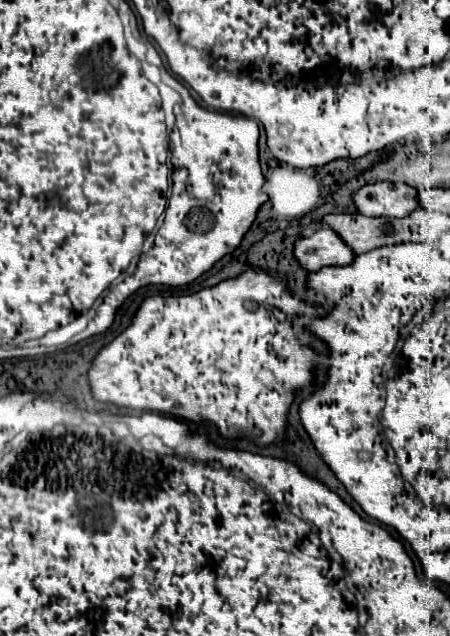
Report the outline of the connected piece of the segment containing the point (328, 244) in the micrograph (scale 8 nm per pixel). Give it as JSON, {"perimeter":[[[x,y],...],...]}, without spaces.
{"perimeter":[[[321,228],[313,236],[295,242],[295,256],[305,270],[313,272],[325,266],[353,264],[357,254],[337,236],[337,232],[333,232],[333,228]]]}

